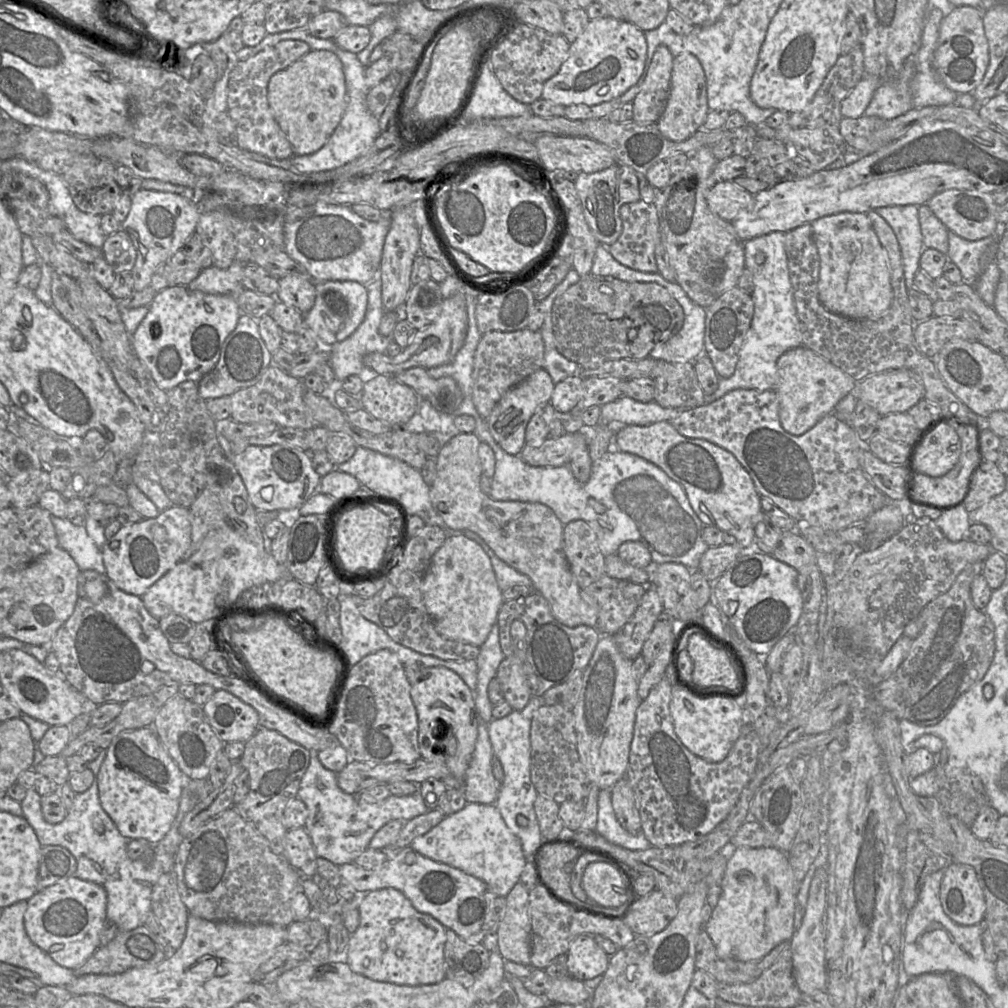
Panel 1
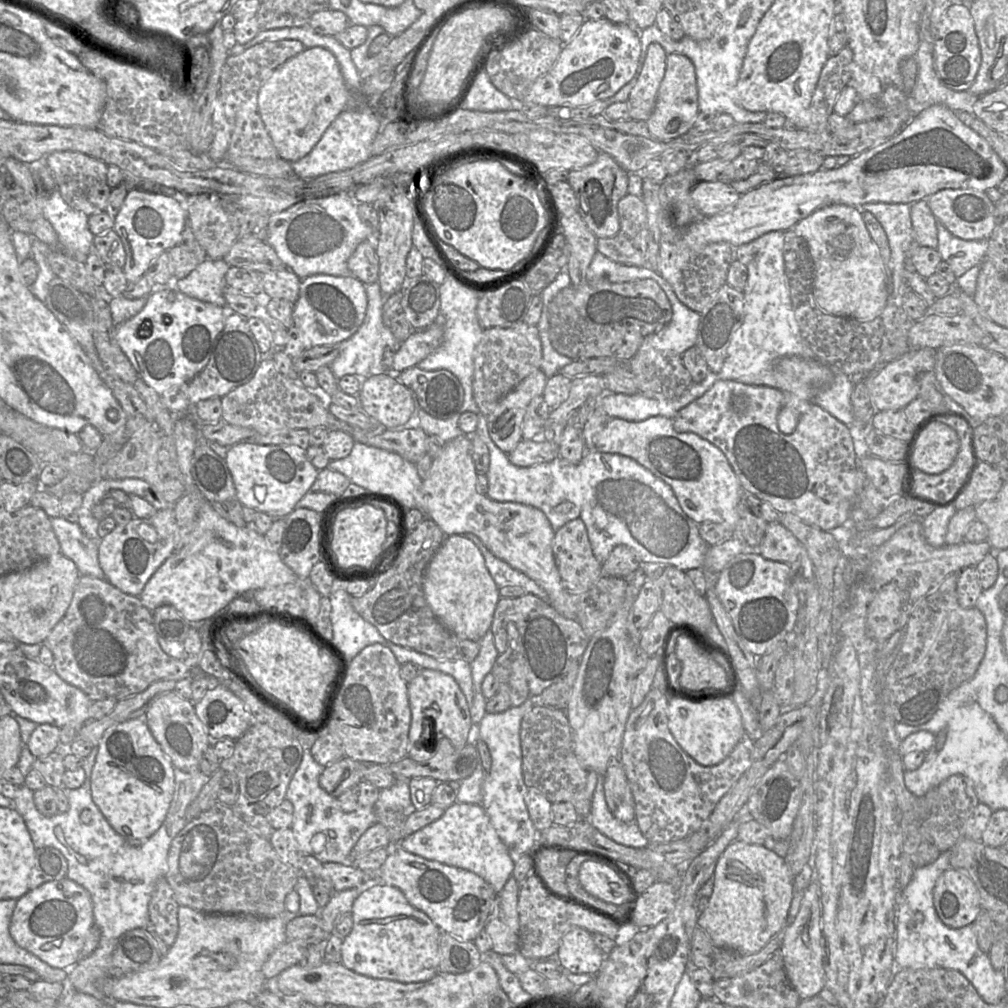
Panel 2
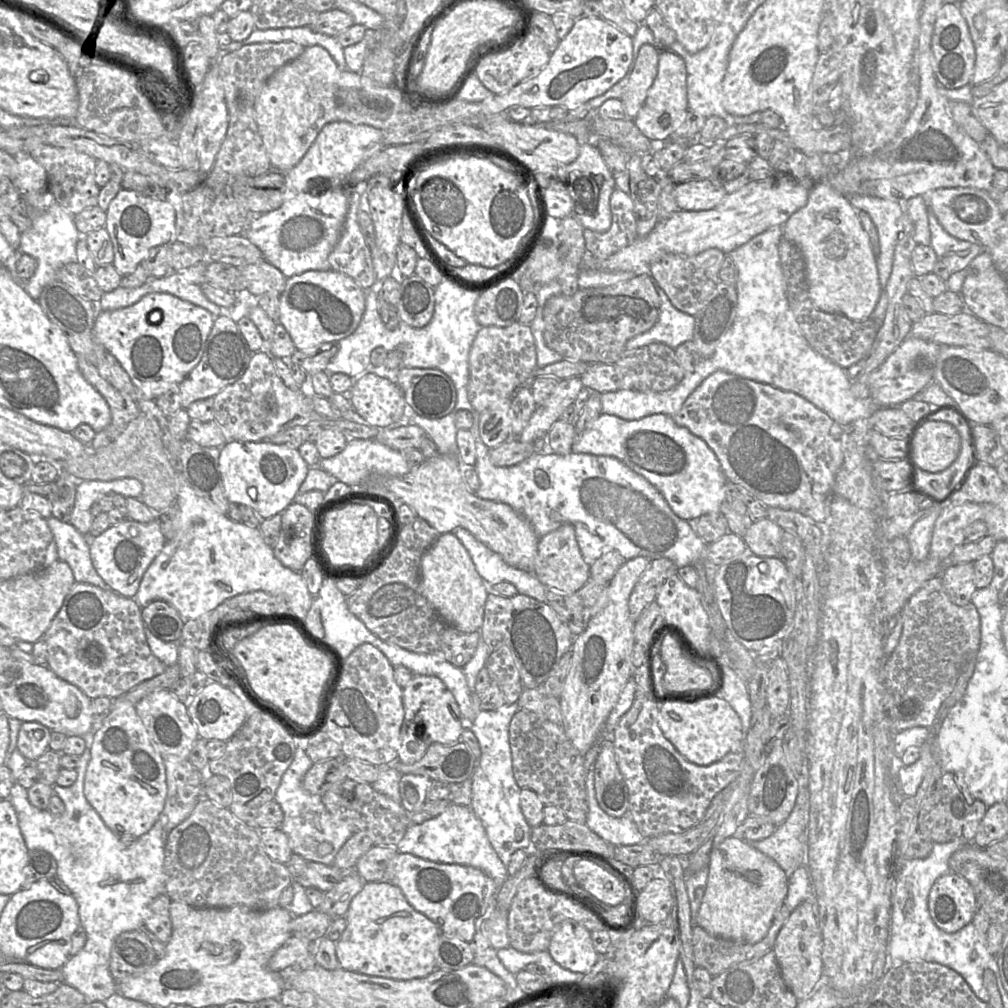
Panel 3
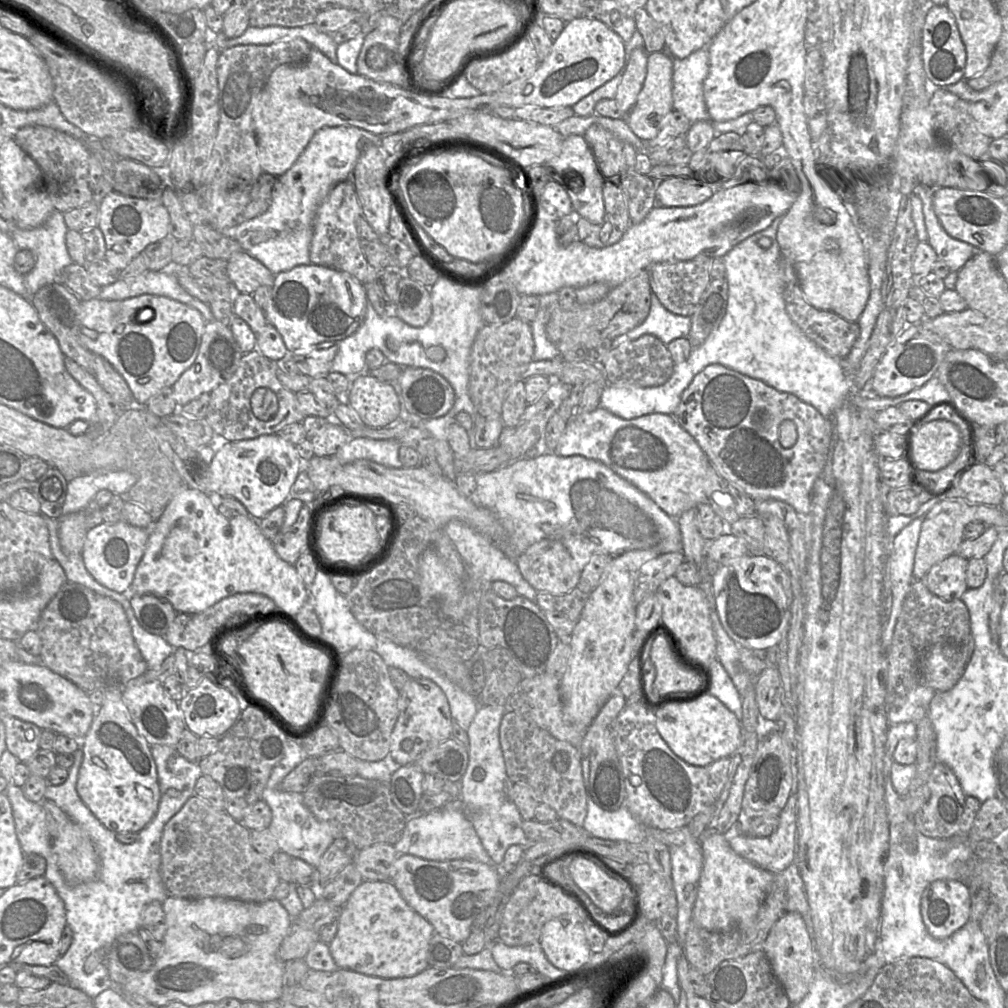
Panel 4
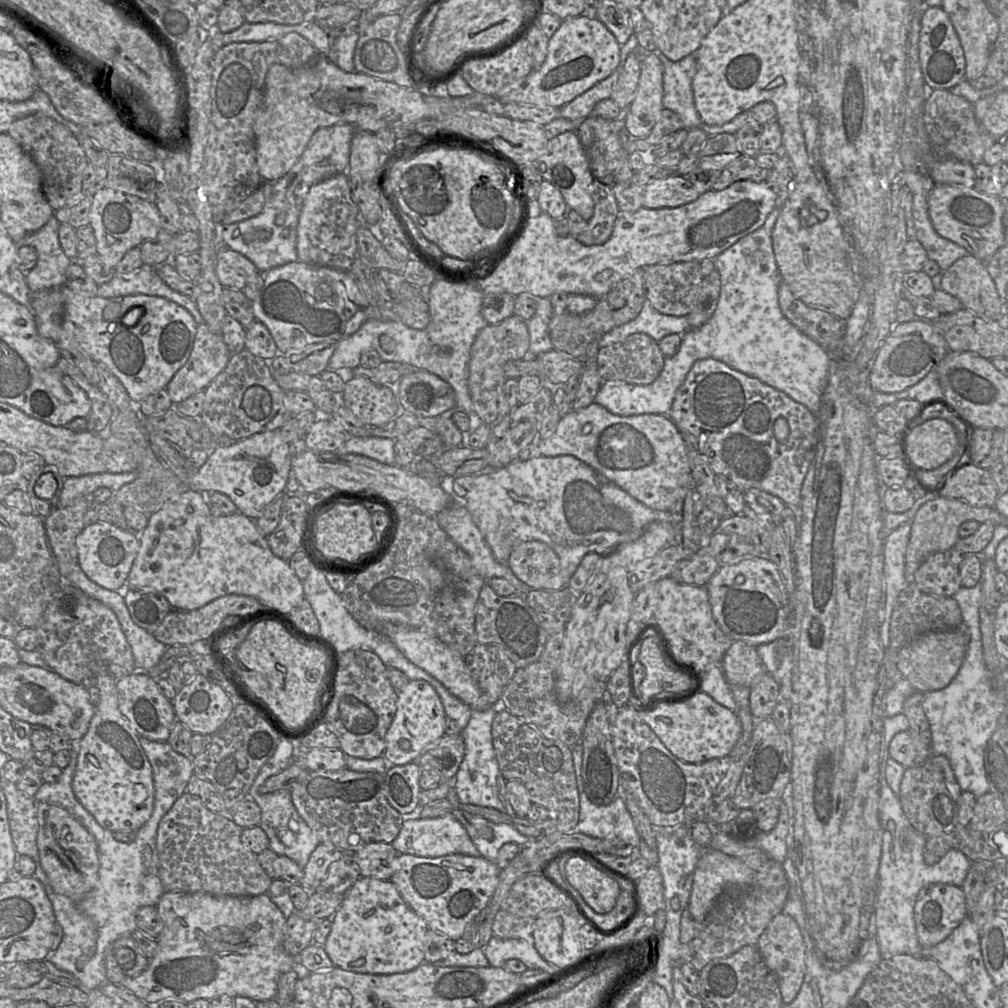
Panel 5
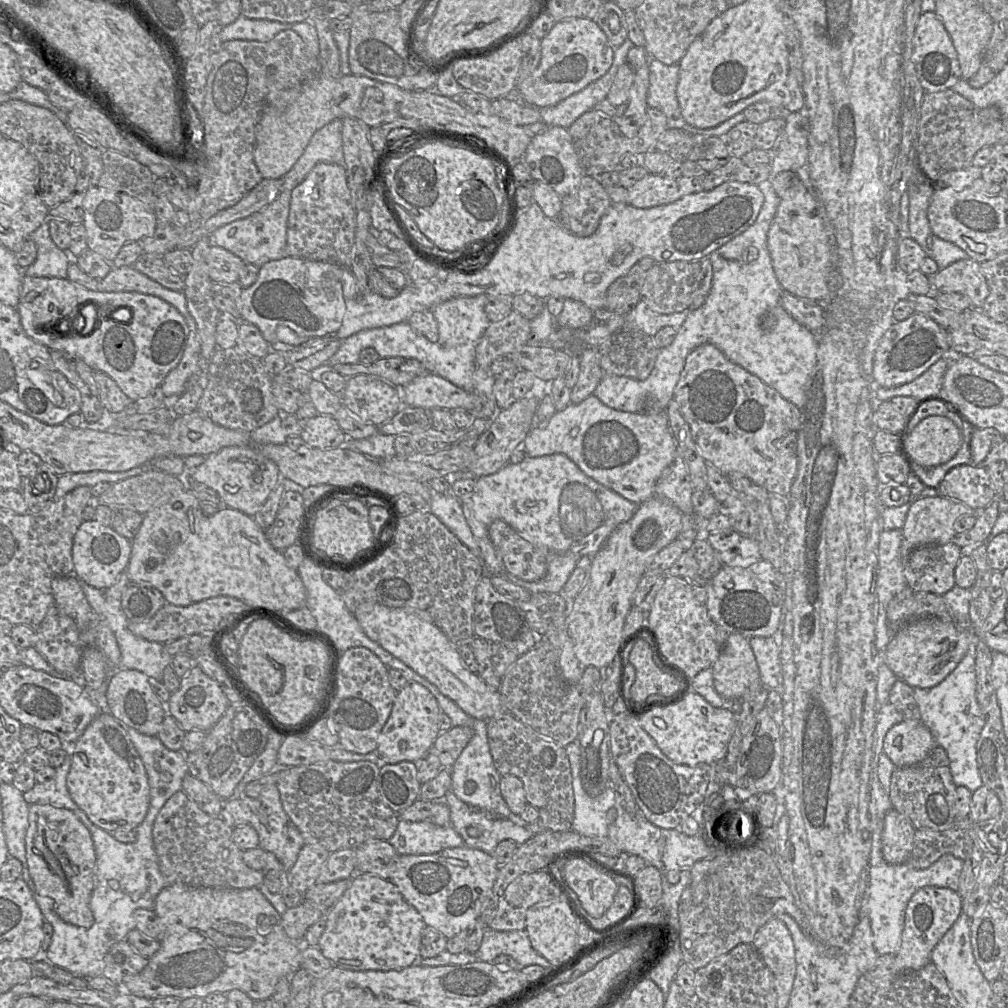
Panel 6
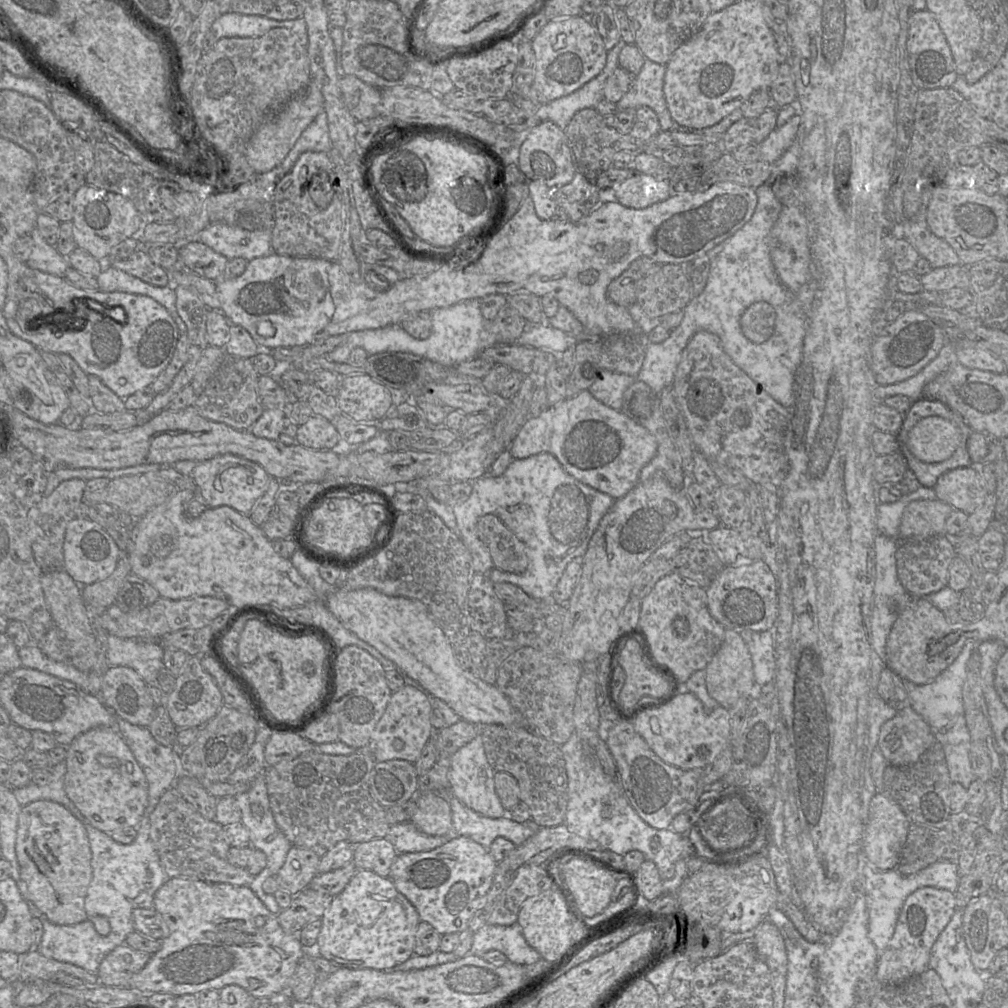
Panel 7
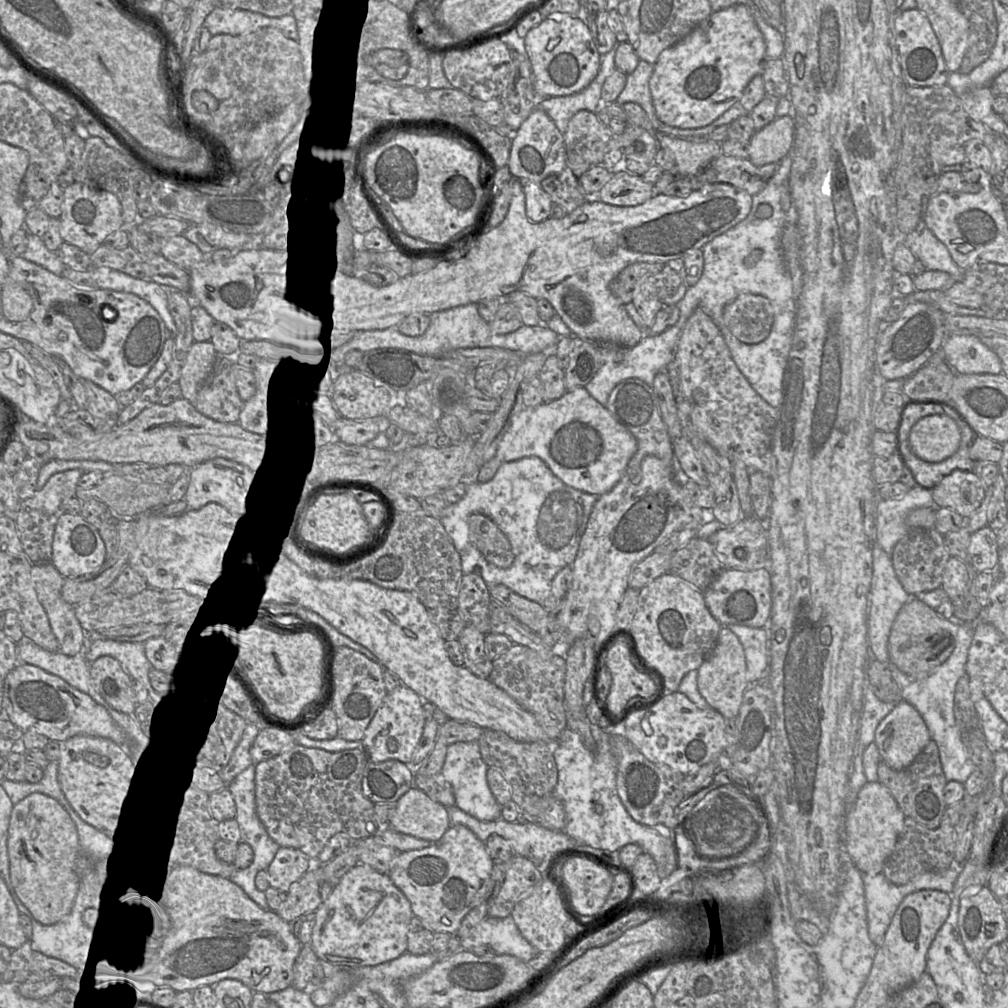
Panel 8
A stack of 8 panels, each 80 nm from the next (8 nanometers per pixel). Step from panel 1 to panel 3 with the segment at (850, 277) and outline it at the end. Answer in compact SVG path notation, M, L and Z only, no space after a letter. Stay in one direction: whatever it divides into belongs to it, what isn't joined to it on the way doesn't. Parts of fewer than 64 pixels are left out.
M823 154L807 155L807 171L813 185L805 206L793 213L782 225L782 236L792 242L802 254L808 291L814 306L820 311L840 314L853 321L871 319L882 288L877 269L877 257L856 210L849 199L835 191L829 183L830 170L822 162Z

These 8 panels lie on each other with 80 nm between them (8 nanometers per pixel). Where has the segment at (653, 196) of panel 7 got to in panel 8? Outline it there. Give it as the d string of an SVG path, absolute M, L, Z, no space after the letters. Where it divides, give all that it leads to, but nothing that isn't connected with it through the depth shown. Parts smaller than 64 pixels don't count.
M625 171L613 173L612 178L599 192L599 201L615 206L637 206L654 195L652 184L643 181L641 176Z

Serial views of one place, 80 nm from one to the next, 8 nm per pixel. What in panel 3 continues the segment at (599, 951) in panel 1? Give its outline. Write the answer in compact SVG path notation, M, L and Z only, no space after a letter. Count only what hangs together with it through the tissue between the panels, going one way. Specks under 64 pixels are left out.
M564 920L554 930L547 948L563 968L588 973L599 959L591 932L573 920Z

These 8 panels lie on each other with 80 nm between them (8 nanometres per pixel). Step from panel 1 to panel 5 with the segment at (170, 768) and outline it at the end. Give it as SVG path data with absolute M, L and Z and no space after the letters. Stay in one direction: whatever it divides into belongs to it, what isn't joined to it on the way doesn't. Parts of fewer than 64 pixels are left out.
M97 674L94 677L100 700L80 740L72 790L81 805L103 828L113 833L137 832L153 812L153 772L141 747L140 736L119 709L116 681L111 674Z

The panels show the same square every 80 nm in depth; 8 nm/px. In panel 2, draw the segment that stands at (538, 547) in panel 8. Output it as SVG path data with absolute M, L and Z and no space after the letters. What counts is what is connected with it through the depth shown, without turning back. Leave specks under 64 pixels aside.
M477 415L476 433L489 450L490 464L485 475L488 479L486 496L490 499L498 502L516 502L538 508L545 513L554 531L572 520L581 519L586 526L593 554L601 563L609 557L616 546L626 545L633 549L643 567L671 565L683 571L704 569L709 546L699 534L699 524L684 513L668 484L632 458L590 450L586 451L578 464L571 464L558 457L550 462L519 467L512 464L508 454L500 450L493 442L484 415Z

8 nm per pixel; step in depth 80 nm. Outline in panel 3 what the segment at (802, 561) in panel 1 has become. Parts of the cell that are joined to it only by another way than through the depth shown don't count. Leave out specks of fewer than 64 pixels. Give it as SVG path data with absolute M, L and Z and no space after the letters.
M769 519L754 521L742 537L748 550L760 557L779 556L783 529Z

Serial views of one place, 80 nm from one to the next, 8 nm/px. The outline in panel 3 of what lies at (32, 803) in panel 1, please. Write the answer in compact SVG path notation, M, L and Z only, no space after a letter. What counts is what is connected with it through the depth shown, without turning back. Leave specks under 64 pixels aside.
M89 732L84 735L86 749L79 757L76 767L77 779L68 787L54 785L53 794L56 794L65 804L63 814L52 815L48 810L34 807L29 799L27 789L14 783L11 788L9 801L13 805L19 822L19 827L29 851L45 850L52 854L57 861L56 877L59 878L71 891L79 908L80 927L86 933L86 942L82 949L68 958L61 967L64 983L81 992L86 1001L103 1002L116 992L116 980L110 972L110 957L112 945L121 933L140 929L143 926L145 912L151 901L165 893L164 856L165 845L170 831L183 822L193 811L198 800L202 797L203 783L207 772L201 772L188 759L181 759L175 755L162 755L167 783L167 796L164 808L152 828L138 837L132 845L123 844L104 823L97 811L91 806L84 795L84 778L91 758L90 749L93 736Z

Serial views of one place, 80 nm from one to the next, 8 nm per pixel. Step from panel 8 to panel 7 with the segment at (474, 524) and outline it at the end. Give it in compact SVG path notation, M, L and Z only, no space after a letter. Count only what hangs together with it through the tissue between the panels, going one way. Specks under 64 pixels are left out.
M481 516L476 524L476 534L489 550L494 567L514 574L526 571L529 560L524 544L497 516Z

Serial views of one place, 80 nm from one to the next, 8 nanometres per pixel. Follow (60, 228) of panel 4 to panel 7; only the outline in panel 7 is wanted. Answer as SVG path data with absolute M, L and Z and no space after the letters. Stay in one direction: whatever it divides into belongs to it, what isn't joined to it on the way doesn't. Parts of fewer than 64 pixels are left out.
M34 228L29 235L33 239L34 246L26 262L27 266L48 274L65 277L65 272L69 267L67 258L61 255L54 246L48 244L37 228Z

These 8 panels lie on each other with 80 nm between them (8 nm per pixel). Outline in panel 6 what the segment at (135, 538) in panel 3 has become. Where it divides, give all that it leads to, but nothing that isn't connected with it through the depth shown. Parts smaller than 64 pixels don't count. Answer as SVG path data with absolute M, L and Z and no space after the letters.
M95 520L83 521L73 539L73 574L79 581L105 590L126 570L131 555L131 541Z

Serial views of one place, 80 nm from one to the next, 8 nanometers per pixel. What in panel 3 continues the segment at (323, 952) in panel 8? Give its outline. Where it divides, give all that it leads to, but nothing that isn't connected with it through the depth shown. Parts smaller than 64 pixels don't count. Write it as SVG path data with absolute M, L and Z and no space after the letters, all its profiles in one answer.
M385 880L364 882L344 917L347 925L335 948L341 968L397 980L425 977L436 969L435 940L440 929L407 901L398 886Z

